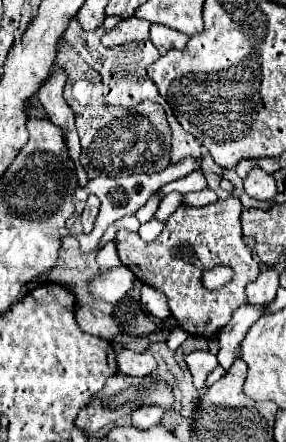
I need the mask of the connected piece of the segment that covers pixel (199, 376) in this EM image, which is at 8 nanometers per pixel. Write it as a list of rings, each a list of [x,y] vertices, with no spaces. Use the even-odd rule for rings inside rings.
[[[193,351],[191,355],[185,357],[185,361],[187,361],[187,367],[193,375],[193,387],[197,389],[197,401],[195,403],[199,403],[199,397],[201,397],[199,391],[205,387],[207,375],[217,367],[217,357],[211,355],[209,351]]]

